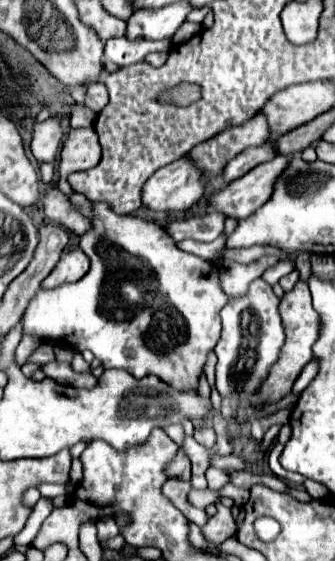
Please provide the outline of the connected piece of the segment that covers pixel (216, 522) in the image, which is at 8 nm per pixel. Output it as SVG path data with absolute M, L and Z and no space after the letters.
M216 499L216 509L218 513L214 517L209 518L208 522L202 527L202 535L210 541L210 543L224 543L228 537L234 535L236 525L234 525L234 518L231 509L224 507L218 499Z

